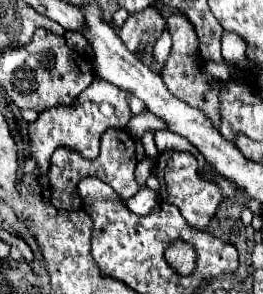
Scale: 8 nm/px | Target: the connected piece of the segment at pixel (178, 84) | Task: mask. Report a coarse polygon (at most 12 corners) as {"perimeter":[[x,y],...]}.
{"perimeter":[[169,18],[167,90],[219,130],[223,82],[205,70],[187,18]]}

